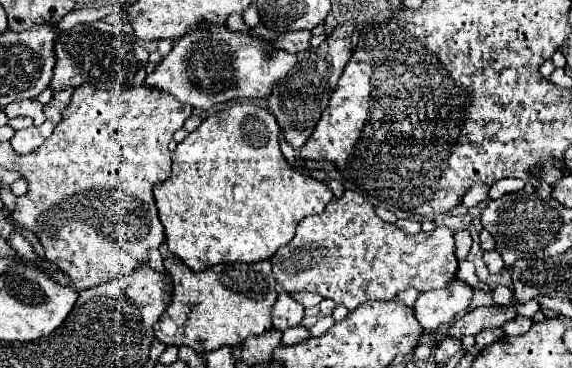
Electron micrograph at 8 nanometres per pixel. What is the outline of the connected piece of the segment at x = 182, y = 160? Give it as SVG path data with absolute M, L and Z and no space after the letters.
M251 102L235 104L235 106L229 106L225 110L219 110L219 112L211 114L207 120L203 120L203 124L197 130L193 130L183 142L177 144L177 148L171 152L171 160L173 160L171 176L169 176L169 180L165 180L161 184L155 184L153 196L155 196L155 202L157 202L161 224L165 226L165 238L167 238L169 250L175 256L179 256L191 270L205 270L209 266L221 263L254 263L271 258L283 244L287 244L295 236L295 228L305 216L321 214L323 208L327 206L327 202L333 198L333 194L331 194L331 190L325 182L315 180L309 174L289 166L289 162L285 160L285 156L281 154L281 148L279 148L279 124L277 124L275 116L271 112L267 112L265 108L261 108L257 104L251 104Z

